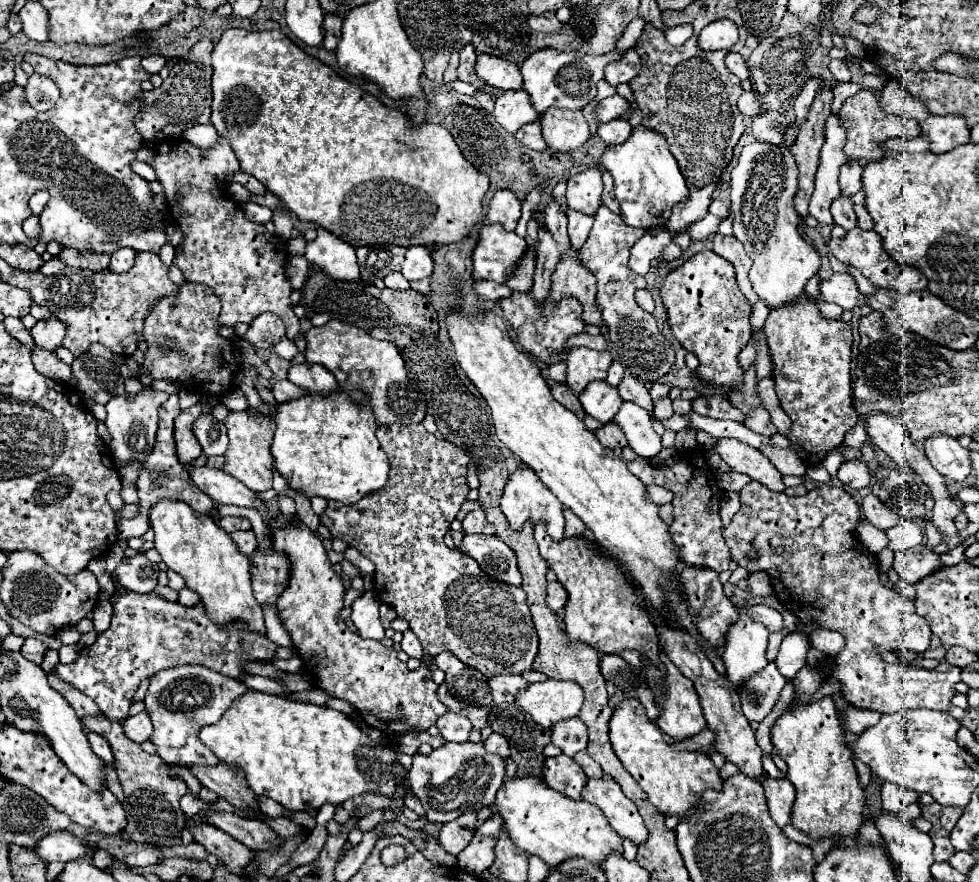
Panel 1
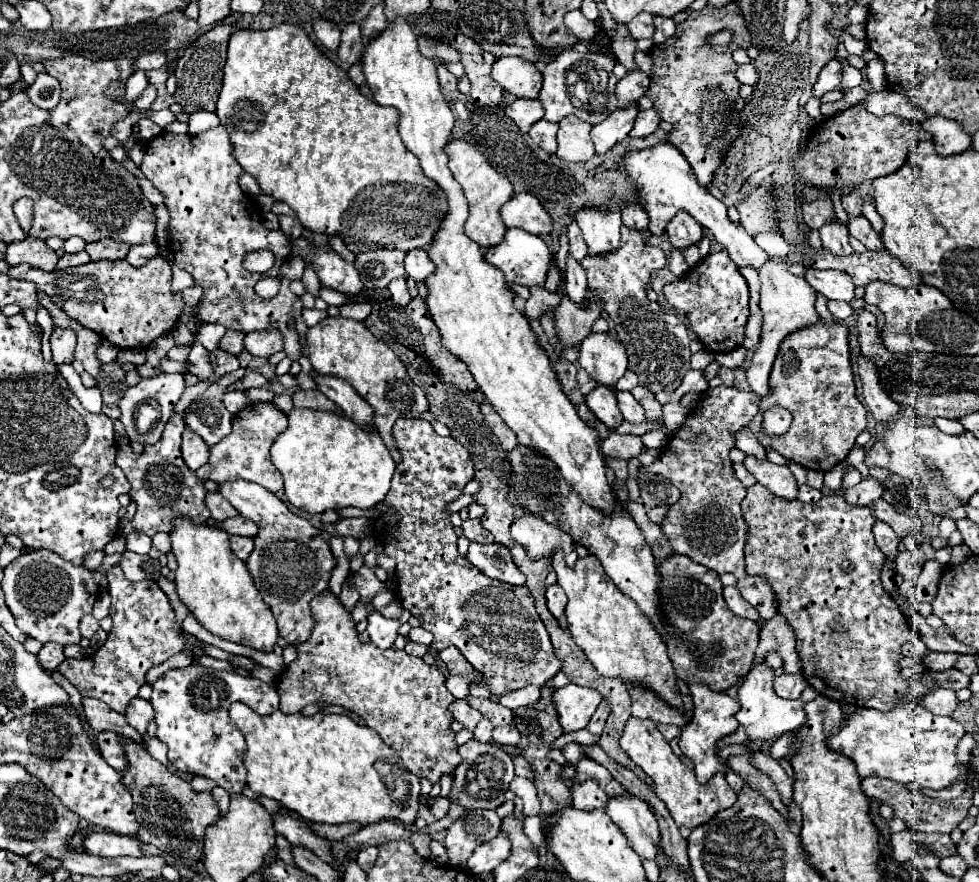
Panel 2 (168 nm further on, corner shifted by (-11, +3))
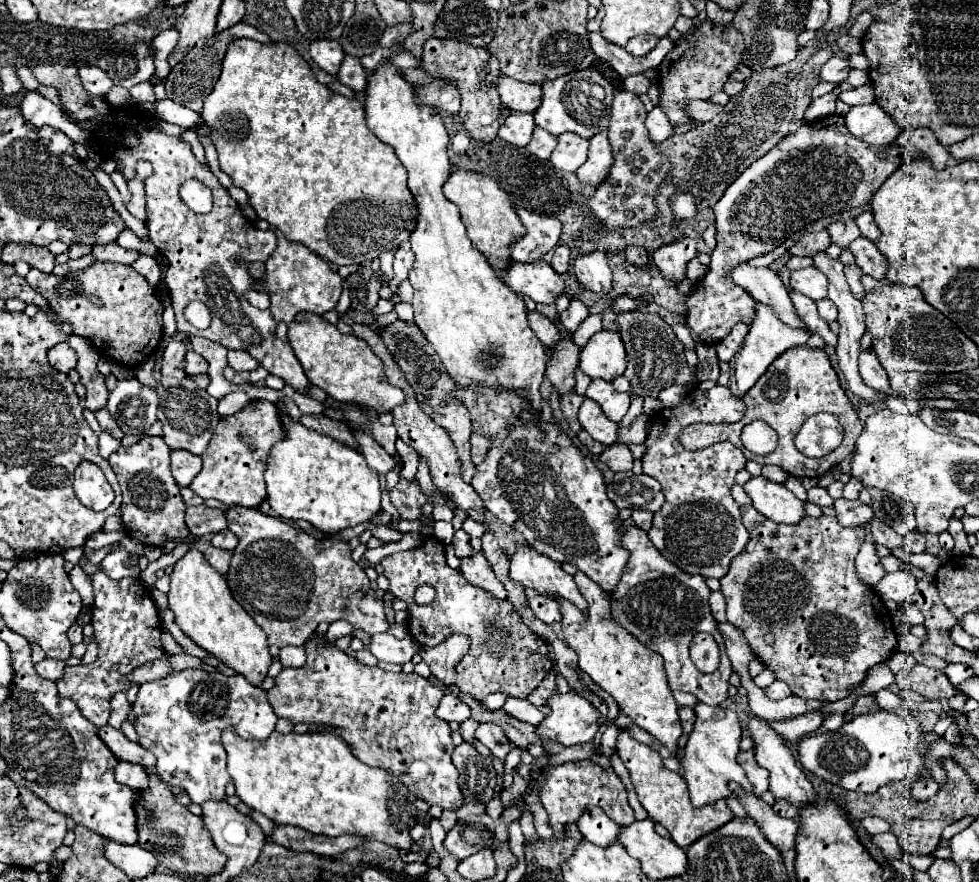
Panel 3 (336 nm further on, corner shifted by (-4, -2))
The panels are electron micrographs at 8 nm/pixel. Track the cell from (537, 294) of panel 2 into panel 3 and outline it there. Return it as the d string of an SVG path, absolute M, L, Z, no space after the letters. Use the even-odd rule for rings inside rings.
M528 311L528 325L530 325L530 329L536 333L536 337L538 337L546 347L550 347L550 345L554 345L556 341L560 341L560 331L558 331L558 327L556 327L546 315L542 315L542 313L538 313L538 311Z

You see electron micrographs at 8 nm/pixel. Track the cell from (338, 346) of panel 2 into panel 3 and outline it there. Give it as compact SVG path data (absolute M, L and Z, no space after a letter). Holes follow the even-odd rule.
M306 313L302 321L288 323L288 343L302 363L308 381L322 387L336 401L360 403L374 409L378 415L390 413L394 407L404 403L404 391L388 381L380 357L372 353L368 343L356 335L342 335L336 325L328 323L320 315Z

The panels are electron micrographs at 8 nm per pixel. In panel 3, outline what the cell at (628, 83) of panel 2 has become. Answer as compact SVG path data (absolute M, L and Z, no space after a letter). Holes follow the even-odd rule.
M618 91L612 103L612 119L608 127L608 139L614 149L614 165L610 167L608 179L598 187L598 191L588 201L592 215L608 229L616 227L636 227L640 221L650 221L656 215L652 203L656 187L666 177L670 163L654 149L644 127L646 109L636 93Z

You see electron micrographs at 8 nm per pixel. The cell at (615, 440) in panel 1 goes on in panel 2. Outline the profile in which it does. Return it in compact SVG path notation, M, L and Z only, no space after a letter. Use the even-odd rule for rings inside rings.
M611 432L609 438L603 440L601 444L603 456L611 458L621 458L621 460L631 460L643 452L643 444L639 436L621 436L617 432Z

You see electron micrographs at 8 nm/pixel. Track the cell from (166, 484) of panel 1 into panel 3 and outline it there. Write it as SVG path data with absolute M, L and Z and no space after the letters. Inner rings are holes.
M142 437L136 445L132 447L120 447L116 453L110 455L110 465L120 481L124 499L122 499L122 521L124 521L124 529L130 537L138 539L144 545L150 547L162 547L164 541L168 539L186 539L190 535L186 523L184 523L184 511L186 511L186 503L180 495L180 487L178 483L172 479L170 473L170 447L164 443L164 439L160 437Z

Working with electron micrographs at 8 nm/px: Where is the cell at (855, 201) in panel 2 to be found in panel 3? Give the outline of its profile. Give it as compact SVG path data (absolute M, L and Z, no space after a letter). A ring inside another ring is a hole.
M854 219L836 221L836 223L828 225L828 233L830 233L832 241L838 243L840 247L848 247L850 241L854 241L856 237L860 237L860 229L856 227L856 221Z

